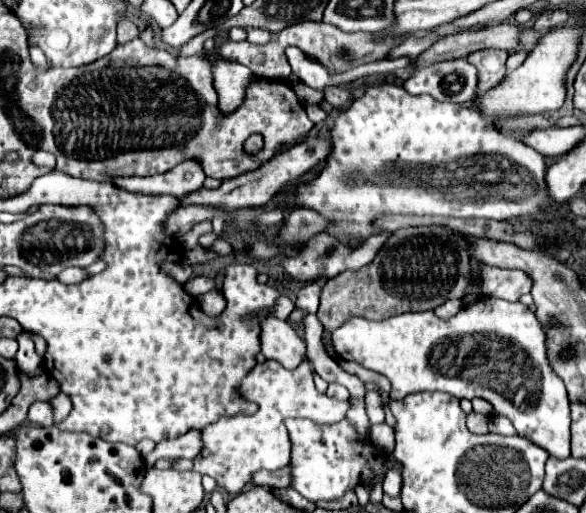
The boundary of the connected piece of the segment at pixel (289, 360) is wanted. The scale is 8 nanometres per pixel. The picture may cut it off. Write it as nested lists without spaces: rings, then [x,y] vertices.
[[[267,317],[261,323],[261,353],[267,359],[281,361],[283,367],[297,367],[305,359],[305,341],[293,331],[287,321]]]

